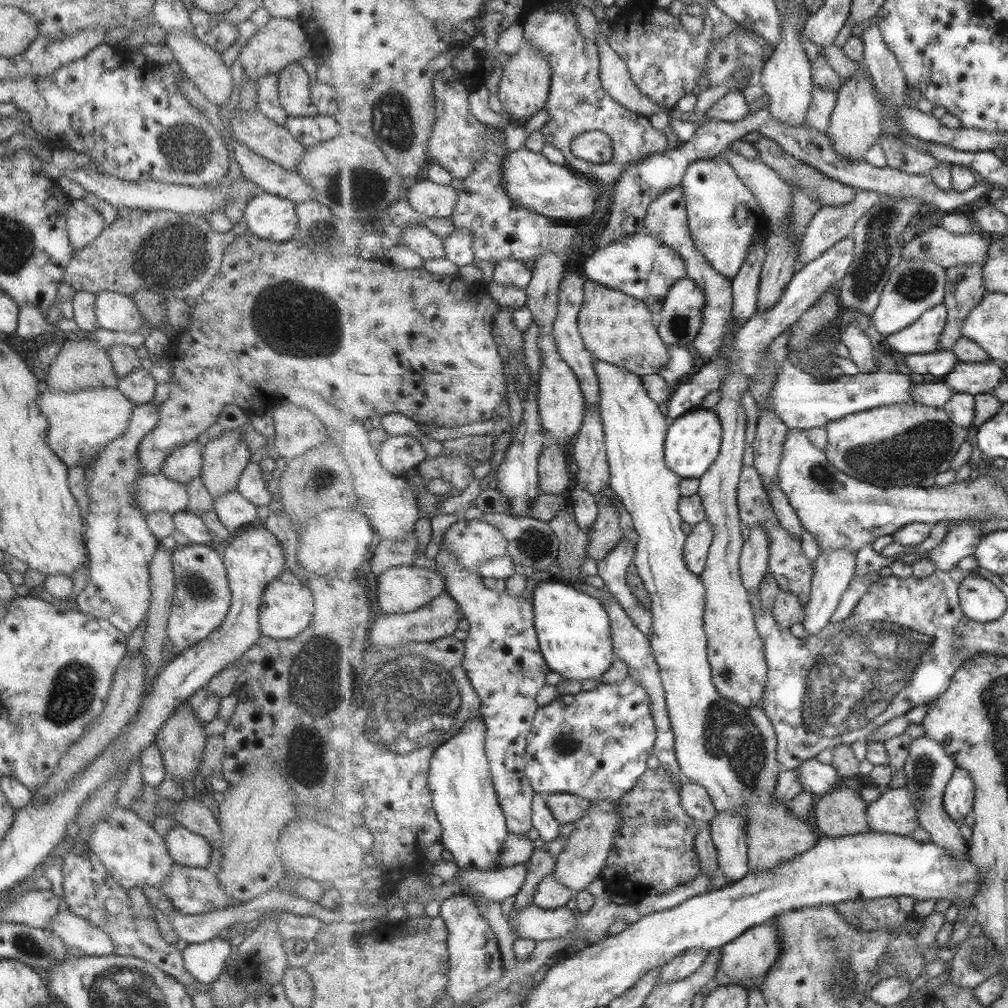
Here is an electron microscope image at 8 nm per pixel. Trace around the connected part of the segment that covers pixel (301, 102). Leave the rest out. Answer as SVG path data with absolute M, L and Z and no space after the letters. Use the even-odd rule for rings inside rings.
M299 62L289 64L278 73L278 102L291 117L313 117L318 115L310 100L311 80Z

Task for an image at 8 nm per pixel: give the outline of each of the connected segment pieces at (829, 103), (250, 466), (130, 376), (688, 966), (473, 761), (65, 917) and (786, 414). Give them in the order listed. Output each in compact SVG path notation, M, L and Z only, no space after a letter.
M813 87L813 101L806 115L806 125L817 128L819 132L827 133L838 102L838 92L824 90L823 87Z
M249 462L243 468L243 472L238 476L236 482L236 491L255 504L255 507L267 505L274 498L267 489L265 489L265 481L261 478L261 469L257 463Z
M140 366L118 378L114 387L134 405L139 405L152 402L155 385L156 382L149 374L149 370Z
M691 947L691 950L677 956L663 966L661 976L659 976L659 984L671 983L691 976L701 968L709 955L709 952L703 948Z
M469 720L449 742L436 750L428 778L436 813L444 828L440 843L465 870L502 868L499 866L501 850L510 835L487 756L487 735L484 720Z
M61 910L49 920L47 930L56 934L65 945L77 948L81 954L89 956L109 956L113 945L103 929L76 916L69 910Z
M791 358L785 360L781 368L773 395L769 395L767 404L771 410L777 412L777 416L781 416L781 420L784 420L790 429L808 431L819 426L826 427L833 420L845 418L856 412L901 403L913 405L917 402L913 398L915 384L907 370L903 372L879 370L869 374L858 372L855 375L837 372L834 380L820 381L811 373L802 370Z

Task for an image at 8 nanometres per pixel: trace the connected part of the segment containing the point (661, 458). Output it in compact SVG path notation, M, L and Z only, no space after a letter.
M597 358L594 359L594 366L596 374L599 376L600 380L601 416L603 416L603 424L605 426L607 458L609 459L609 470L612 476L610 486L617 496L621 498L624 508L632 514L635 529L639 534L639 543L636 548L637 558L635 559L635 562L652 600L651 612L653 613L653 632L650 636L650 643L652 644L652 650L654 651L656 662L660 666L661 678L664 684L664 689L666 690L669 716L672 720L673 730L675 731L676 755L681 766L683 777L685 780L690 780L692 783L705 785L705 788L707 788L710 796L713 798L717 812L741 811L741 813L747 817L747 826L745 826L745 829L747 829L747 847L749 847L749 867L751 867L751 871L773 869L773 867L777 867L777 865L781 865L781 863L785 863L785 861L789 861L793 859L793 857L797 857L797 855L801 855L801 853L811 850L811 848L817 845L819 836L813 834L813 831L815 830L809 826L807 820L801 820L801 818L799 818L791 808L786 806L787 802L781 803L780 801L775 801L773 799L775 789L777 789L777 783L779 783L779 775L781 775L781 770L783 770L783 768L777 758L777 733L775 732L775 727L773 727L773 723L771 723L771 719L769 719L767 713L761 706L743 707L743 705L739 705L723 697L719 692L719 689L717 689L715 684L713 684L712 665L709 663L708 658L708 636L705 632L704 616L705 607L707 606L706 589L700 576L691 572L689 566L684 560L684 547L686 546L688 535L684 532L683 524L685 523L680 513L680 500L682 498L680 488L683 478L681 478L681 476L676 472L673 472L673 469L669 468L666 460L666 438L671 426L671 419L668 415L661 412L661 408L657 405L657 401L653 400L653 397L649 396L649 391L647 391L645 385L643 385L643 379L641 379L637 373L633 373L629 369L624 369L615 364L611 364L609 361L603 361Z

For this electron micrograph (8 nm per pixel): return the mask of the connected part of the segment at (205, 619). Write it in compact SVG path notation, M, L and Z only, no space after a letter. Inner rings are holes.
M190 543L175 547L171 561L174 592L165 636L166 642L169 642L169 652L179 655L219 628L232 597L223 562L209 544Z

